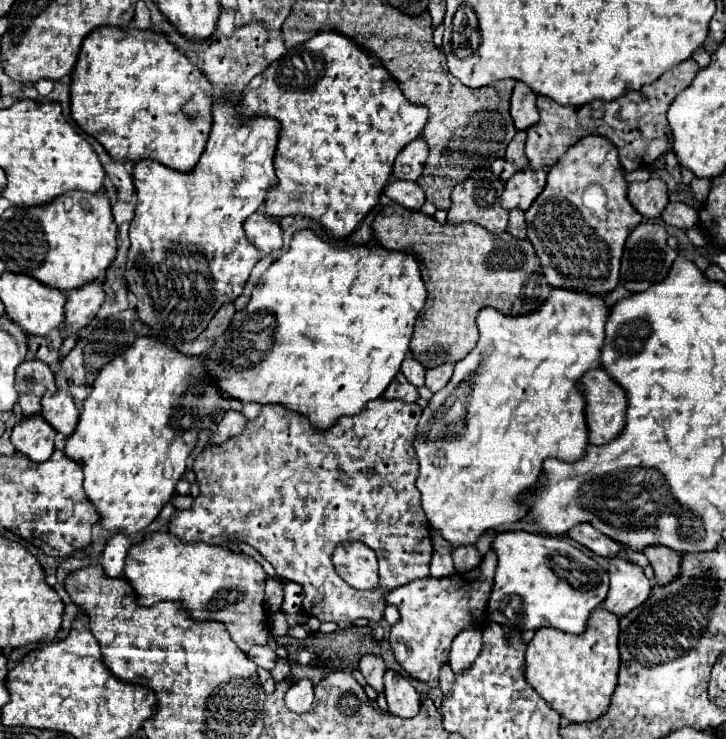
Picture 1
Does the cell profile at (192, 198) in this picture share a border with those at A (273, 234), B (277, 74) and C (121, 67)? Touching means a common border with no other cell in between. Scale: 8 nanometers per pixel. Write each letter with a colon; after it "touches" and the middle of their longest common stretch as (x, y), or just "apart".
A: touches (245, 235)
B: touches (275, 145)
C: touches (199, 157)

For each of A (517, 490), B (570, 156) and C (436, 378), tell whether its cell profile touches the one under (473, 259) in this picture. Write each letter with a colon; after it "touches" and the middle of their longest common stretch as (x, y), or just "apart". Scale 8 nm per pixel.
A: touches (503, 314)
B: touches (539, 263)
C: touches (439, 364)

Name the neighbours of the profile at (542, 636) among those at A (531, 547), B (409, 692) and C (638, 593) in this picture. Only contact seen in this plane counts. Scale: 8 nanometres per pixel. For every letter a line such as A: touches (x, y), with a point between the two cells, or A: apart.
A: touches (570, 632)
B: apart
C: touches (609, 611)

